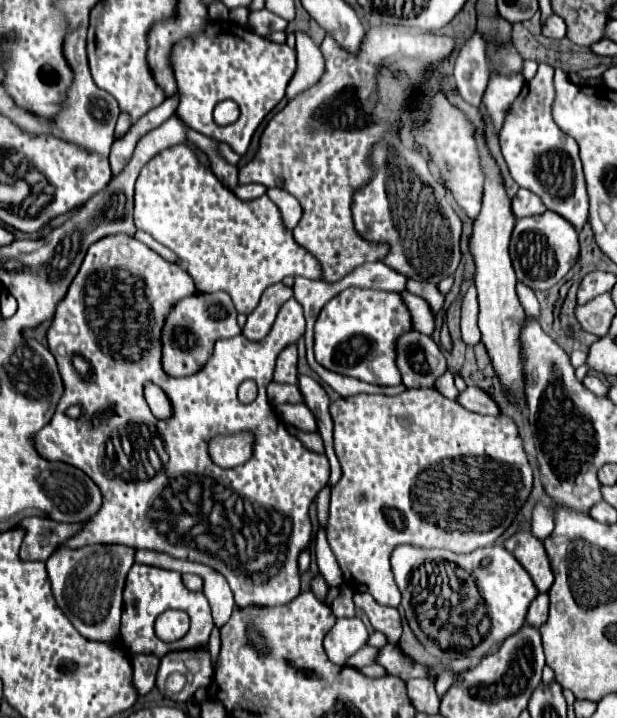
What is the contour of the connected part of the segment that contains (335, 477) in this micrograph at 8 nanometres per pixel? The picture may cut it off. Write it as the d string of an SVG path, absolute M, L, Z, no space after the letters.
M300 375L298 377L298 387L300 387L300 393L304 397L304 403L308 405L308 409L314 413L316 417L316 423L318 423L318 433L324 441L324 449L326 449L326 455L328 455L328 461L330 461L330 485L336 485L342 477L342 471L340 471L340 463L334 455L334 449L332 449L332 417L330 417L330 399L326 395L326 391L318 385L318 381L314 381L312 377L308 375Z

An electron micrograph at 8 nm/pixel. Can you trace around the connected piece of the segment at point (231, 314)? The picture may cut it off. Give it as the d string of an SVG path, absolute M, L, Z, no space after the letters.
M194 293L192 297L186 297L172 305L168 321L164 321L162 369L174 377L194 375L210 359L214 341L230 339L236 335L240 335L240 327L236 323L236 309L228 293Z

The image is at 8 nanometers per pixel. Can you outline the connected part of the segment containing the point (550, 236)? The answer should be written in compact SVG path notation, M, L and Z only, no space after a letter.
M544 211L534 217L524 217L516 221L510 241L510 257L520 283L528 285L532 291L544 291L556 285L578 259L578 233L562 219L558 213Z

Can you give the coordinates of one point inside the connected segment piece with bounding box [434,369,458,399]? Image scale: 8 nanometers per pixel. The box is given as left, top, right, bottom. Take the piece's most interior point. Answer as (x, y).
(445, 385)

